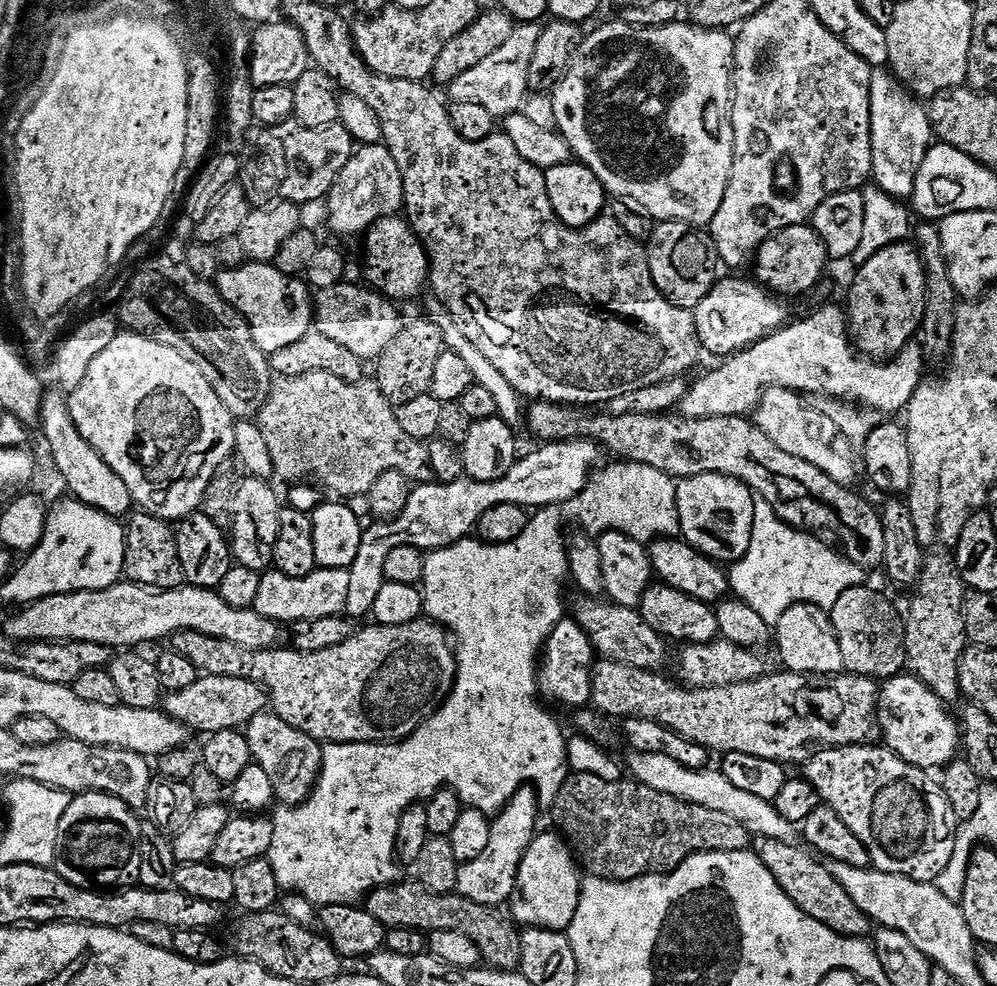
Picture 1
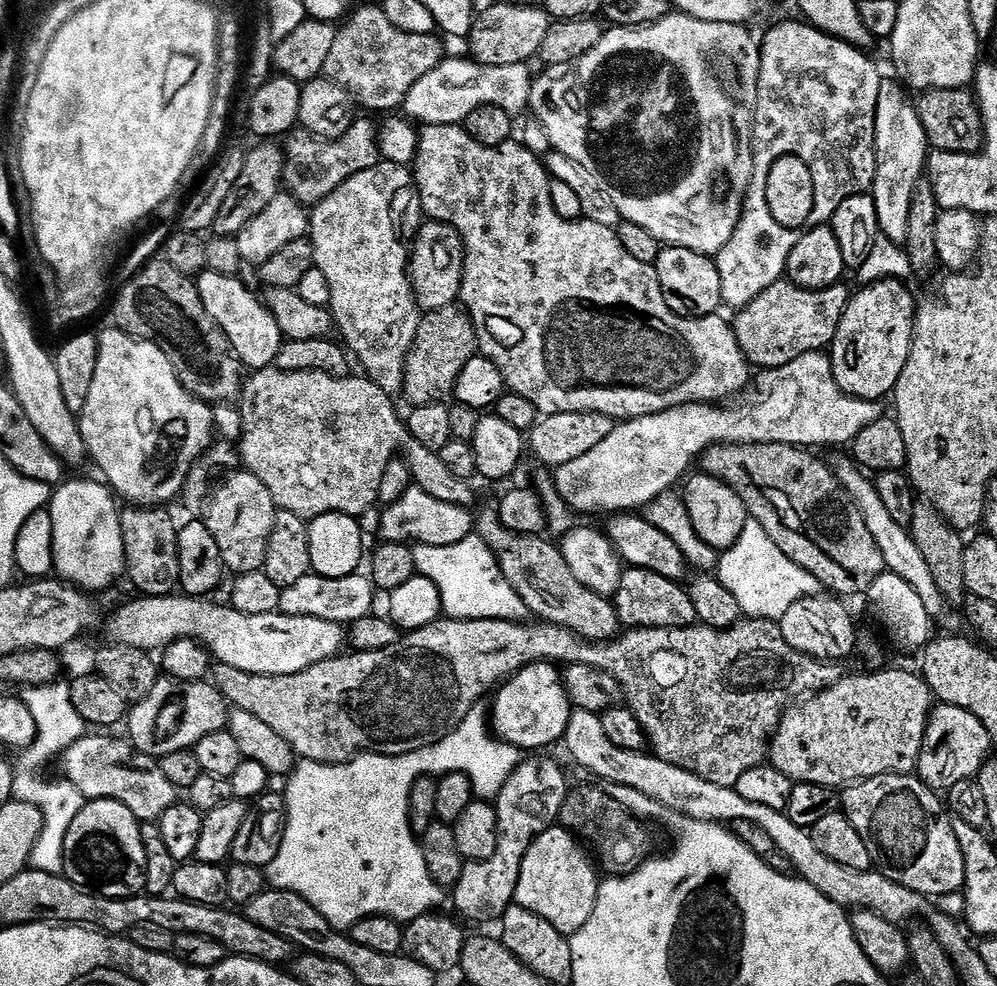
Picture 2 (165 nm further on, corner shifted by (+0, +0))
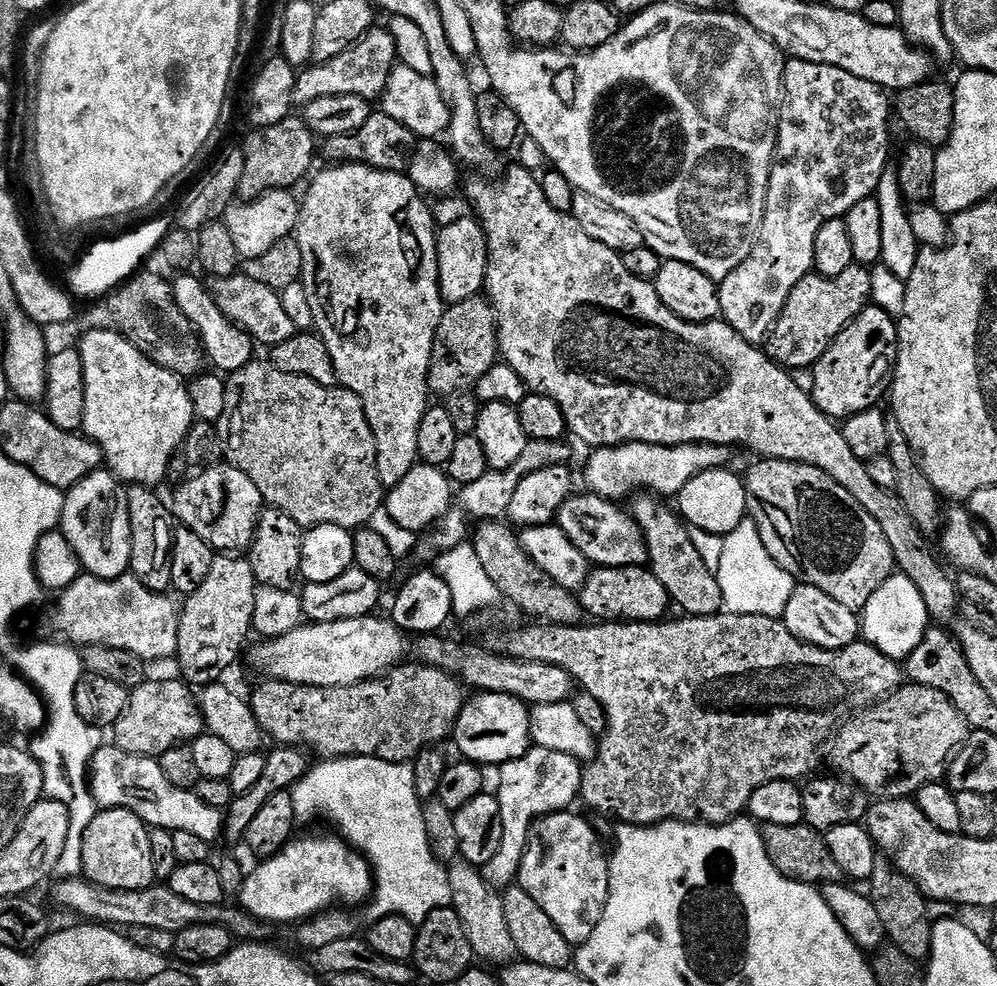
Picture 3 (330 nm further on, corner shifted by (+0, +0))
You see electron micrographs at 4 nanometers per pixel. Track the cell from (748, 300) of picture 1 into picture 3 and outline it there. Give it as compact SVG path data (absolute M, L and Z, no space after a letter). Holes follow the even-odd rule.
M853 266L842 270L837 276L809 274L794 286L778 322L772 327L772 334L766 341L766 351L782 368L811 369L826 354L844 327L863 308L869 307L872 299L872 273L867 267Z

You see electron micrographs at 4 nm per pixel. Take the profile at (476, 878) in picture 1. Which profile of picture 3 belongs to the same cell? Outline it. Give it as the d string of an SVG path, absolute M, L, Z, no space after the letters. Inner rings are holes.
M533 747L521 760L499 765L500 785L494 788L502 814L502 846L488 864L483 865L485 882L493 890L507 890L517 883L519 868L527 850L528 832L540 817L571 809L580 795L581 761L558 750Z

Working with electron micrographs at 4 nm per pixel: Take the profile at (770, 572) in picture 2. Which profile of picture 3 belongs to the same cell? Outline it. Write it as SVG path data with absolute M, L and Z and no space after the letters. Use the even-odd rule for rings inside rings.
M745 518L730 535L723 539L725 549L716 573L716 581L722 590L724 608L734 616L783 617L798 581L785 568L778 566L774 558L770 558L755 520Z

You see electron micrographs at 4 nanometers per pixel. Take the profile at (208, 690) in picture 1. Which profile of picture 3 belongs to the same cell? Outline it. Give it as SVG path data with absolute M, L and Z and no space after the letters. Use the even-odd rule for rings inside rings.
M149 679L142 686L131 689L128 709L114 725L115 747L135 756L162 757L171 748L179 748L196 740L205 731L204 716L198 696L184 680Z

